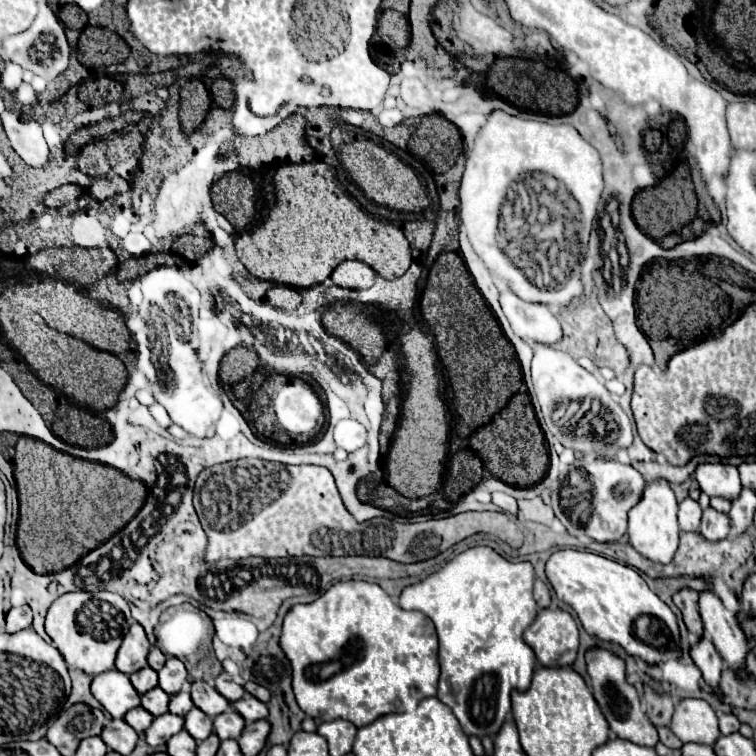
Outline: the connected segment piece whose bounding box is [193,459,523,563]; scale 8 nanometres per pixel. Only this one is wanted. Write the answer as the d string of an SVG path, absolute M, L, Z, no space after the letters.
M239 459L207 467L195 481L193 507L209 537L207 561L245 557L325 557L381 555L401 563L417 563L439 555L473 533L493 533L511 547L523 543L521 529L509 513L467 511L423 523L399 523L377 517L357 523L343 505L335 477L319 465L281 465L263 459Z

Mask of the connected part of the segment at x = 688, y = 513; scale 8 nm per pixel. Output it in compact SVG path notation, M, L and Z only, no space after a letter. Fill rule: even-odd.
M687 497L679 503L679 525L683 531L699 531L699 523L701 523L701 507L695 499Z

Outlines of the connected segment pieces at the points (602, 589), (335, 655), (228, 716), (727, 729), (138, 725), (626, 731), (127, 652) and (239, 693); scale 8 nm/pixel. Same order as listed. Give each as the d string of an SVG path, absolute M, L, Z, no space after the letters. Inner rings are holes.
M559 549L555 551L545 567L547 579L555 589L557 599L571 605L589 635L603 641L619 643L629 655L643 659L645 663L661 663L667 659L677 659L681 655L679 647L679 627L673 611L649 589L645 579L637 569L607 559L603 555L579 549ZM639 615L651 617L651 643L645 643L637 635L635 619Z
M357 579L337 581L335 585L331 585L331 589L327 589L323 595L319 595L313 603L293 605L287 611L285 619L283 619L283 629L281 629L279 643L281 643L281 649L285 651L285 655L291 663L291 679L293 679L293 693L295 693L297 705L313 719L321 719L321 721L345 719L345 721L351 721L355 727L363 727L363 725L369 725L371 721L375 721L377 717L387 715L387 713L413 711L419 705L421 699L433 697L437 693L437 683L439 683L441 669L439 669L439 659L437 659L437 633L435 633L435 627L433 627L431 619L421 611L401 609L397 603L393 603L393 599L377 583L357 581Z
M225 711L213 719L213 733L219 739L237 739L243 731L243 717L235 711Z
M723 713L723 715L719 717L719 729L721 729L723 735L729 735L729 733L737 731L739 725L741 725L741 723L739 723L739 719L737 719L733 713Z
M135 707L133 711L129 711L125 717L123 717L139 735L143 735L143 731L153 723L153 715L149 711L145 711L143 707Z
M591 647L585 653L585 663L587 663L587 675L589 675L589 681L591 681L593 697L595 697L597 705L601 707L601 713L605 715L611 731L617 737L633 741L637 745L655 747L655 743L659 741L657 729L653 727L653 723L649 723L649 717L643 713L635 687L627 683L625 661L619 655L615 655L613 651L609 651L609 649Z
M133 623L129 633L125 635L123 643L121 643L115 667L121 673L131 675L131 673L147 667L147 653L149 653L147 635L139 623Z
M221 673L221 675L215 679L215 689L217 689L225 699L229 699L229 701L237 701L237 699L241 699L241 697L245 695L245 689L243 689L241 685L233 683L227 673Z

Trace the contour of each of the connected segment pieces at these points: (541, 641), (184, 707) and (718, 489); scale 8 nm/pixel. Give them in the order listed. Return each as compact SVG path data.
M541 609L537 619L523 631L523 639L543 667L567 667L577 657L577 623L563 609Z
M185 691L173 695L169 701L169 713L179 715L179 717L187 715L187 711L191 711L191 707L193 707L193 701L191 701L189 693L185 693Z
M699 463L695 469L695 479L703 493L719 495L725 499L735 499L741 491L739 471L735 465L729 463Z

